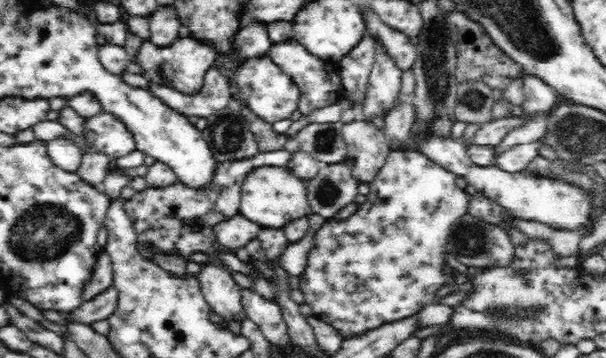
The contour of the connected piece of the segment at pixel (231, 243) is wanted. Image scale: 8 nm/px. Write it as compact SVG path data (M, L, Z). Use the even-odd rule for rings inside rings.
M238 214L214 225L214 234L218 243L230 250L230 253L236 253L239 248L248 245L252 238L256 238L262 229L258 223Z

